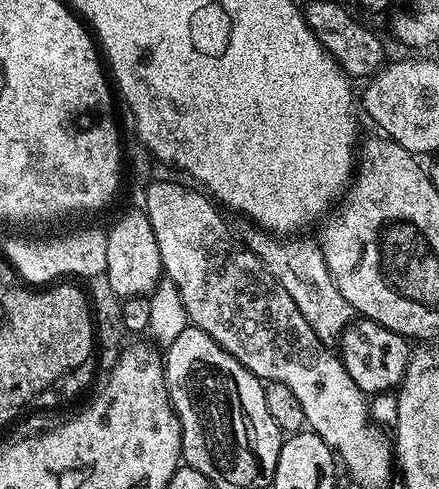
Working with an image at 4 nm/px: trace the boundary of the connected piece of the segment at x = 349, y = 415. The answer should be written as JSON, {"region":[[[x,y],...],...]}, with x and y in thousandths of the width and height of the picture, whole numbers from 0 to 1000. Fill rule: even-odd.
{"region":[[[358,378],[353,384],[335,380],[328,389],[328,413],[323,413],[323,425],[335,436],[342,448],[342,464],[351,464],[351,489],[360,489],[360,513],[374,517],[374,526],[364,532],[371,556],[405,583],[412,595],[412,607],[419,609],[419,620],[428,636],[431,658],[444,671],[469,677],[469,685],[478,685],[487,695],[501,703],[501,708],[517,718],[524,726],[533,726],[542,732],[565,755],[567,761],[590,773],[595,781],[608,783],[613,779],[640,779],[651,783],[661,791],[661,800],[670,800],[670,808],[679,816],[679,824],[688,824],[688,849],[692,851],[699,875],[708,883],[720,885],[736,898],[738,904],[752,908],[756,894],[784,894],[788,898],[788,885],[793,877],[802,881],[802,865],[815,869],[815,853],[811,853],[811,802],[818,800],[818,791],[806,783],[806,775],[797,775],[797,767],[788,759],[781,738],[763,720],[756,722],[740,699],[724,693],[724,685],[706,669],[706,661],[697,661],[697,652],[688,644],[688,636],[679,636],[679,628],[670,620],[670,611],[661,611],[661,603],[651,595],[651,587],[642,587],[620,564],[617,550],[601,540],[595,528],[585,526],[581,517],[554,519],[547,511],[535,511],[538,501],[528,499],[528,493],[513,483],[508,454],[515,448],[508,434],[481,434],[469,423],[465,409],[456,403],[446,403],[444,397],[428,395],[421,387],[410,387],[396,378]]]}

